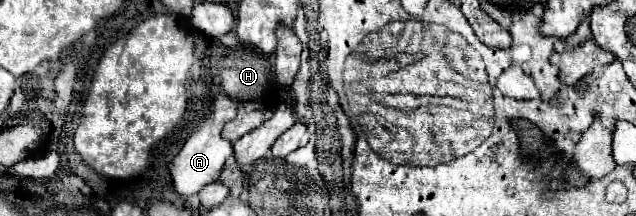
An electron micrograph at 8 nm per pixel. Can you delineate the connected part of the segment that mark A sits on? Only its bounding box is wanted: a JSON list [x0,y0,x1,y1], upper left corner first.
[170,114,234,196]

